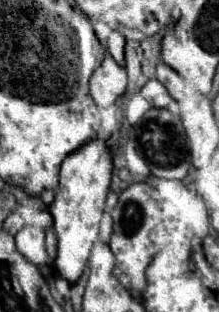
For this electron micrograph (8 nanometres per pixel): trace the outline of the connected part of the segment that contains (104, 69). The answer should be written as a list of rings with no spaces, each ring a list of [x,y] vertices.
[[[106,55],[102,65],[90,79],[90,95],[98,107],[110,107],[126,91],[126,69],[118,67],[116,61]]]

